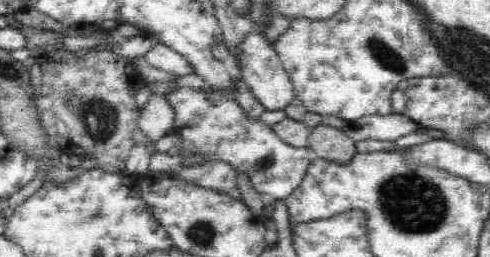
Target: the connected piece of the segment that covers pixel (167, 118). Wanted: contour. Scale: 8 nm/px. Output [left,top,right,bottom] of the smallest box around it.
[138,98,175,142]

